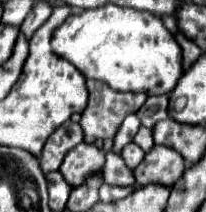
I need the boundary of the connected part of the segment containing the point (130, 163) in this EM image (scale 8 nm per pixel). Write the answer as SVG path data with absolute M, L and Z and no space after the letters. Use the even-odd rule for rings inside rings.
M129 143L129 145L125 145L125 147L123 147L121 157L123 157L123 161L125 161L125 165L127 165L129 169L135 169L135 167L143 161L145 153L143 153L143 149L141 149L141 147L137 147L135 143Z

